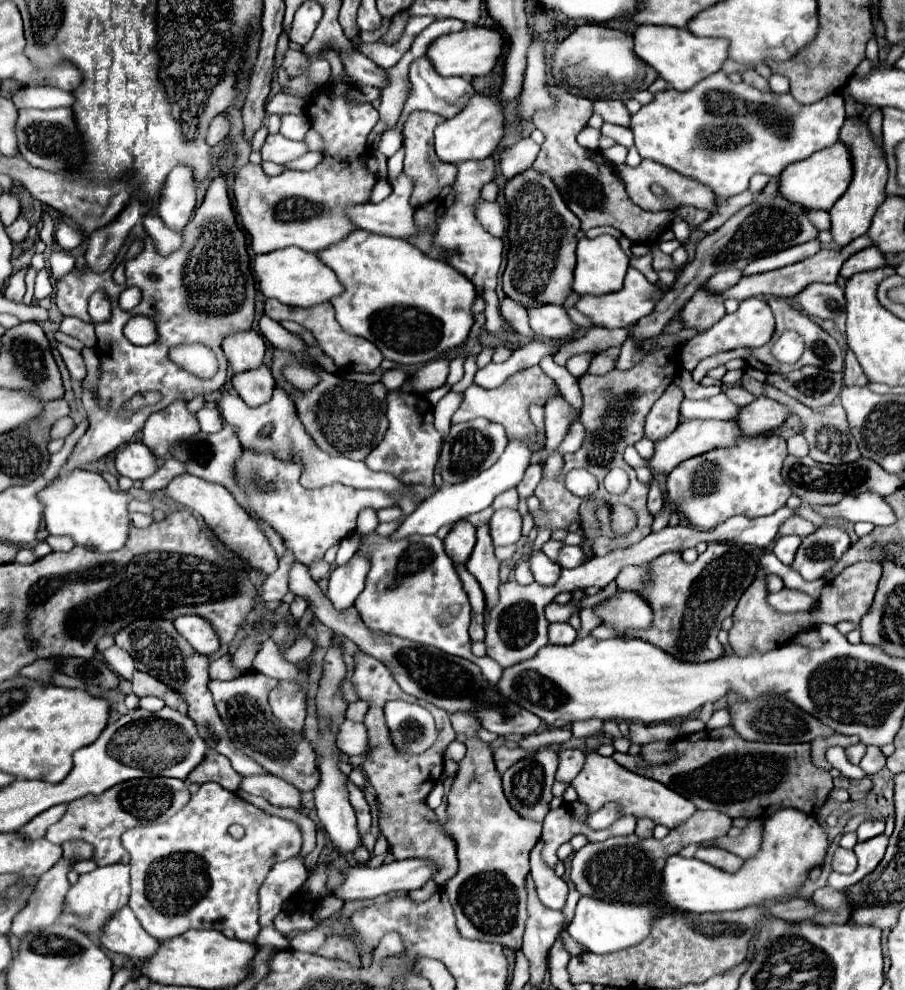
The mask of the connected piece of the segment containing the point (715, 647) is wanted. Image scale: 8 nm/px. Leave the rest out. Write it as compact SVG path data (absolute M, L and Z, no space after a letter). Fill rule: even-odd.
M708 544L706 552L696 558L696 562L686 564L680 556L680 552L662 554L648 568L627 566L622 569L616 578L616 584L620 590L628 590L638 594L642 600L646 600L652 608L654 622L650 628L644 630L626 630L624 638L640 638L644 642L650 642L664 652L672 654L674 658L682 662L712 662L718 660L718 656L724 656L724 648L716 640L720 632L720 624L724 618L732 616L742 592L748 588L748 584L756 576L756 562L748 556L748 552L738 544Z

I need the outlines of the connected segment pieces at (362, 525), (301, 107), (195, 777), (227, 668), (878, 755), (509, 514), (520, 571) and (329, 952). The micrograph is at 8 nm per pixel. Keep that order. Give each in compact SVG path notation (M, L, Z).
M366 508L366 510L362 510L362 512L358 514L358 526L356 526L358 532L362 532L362 534L372 534L376 526L378 526L376 510Z
M278 92L266 106L266 112L268 114L296 114L296 116L306 116L306 102L296 98L296 96L290 96L290 94L284 94L284 92Z
M210 750L208 756L204 758L202 764L198 764L190 776L186 778L188 782L196 782L196 784L204 784L204 782L216 782L220 786L224 786L226 790L238 790L240 788L240 780L242 776L230 766L230 762L224 756L218 756L218 752Z
M230 654L218 658L216 662L210 664L210 678L212 678L212 680L232 680L232 678L236 678L236 676L240 676L240 674L242 674L242 672L234 670L234 668L230 666Z
M868 748L864 760L860 762L860 768L862 768L868 776L872 776L872 774L880 772L880 770L884 768L884 764L886 764L886 756L880 752L880 748Z
M498 510L490 518L490 536L494 548L516 544L522 536L520 530L522 530L522 518L516 510Z
M523 560L515 568L515 580L521 585L534 582L534 577L529 567L528 560Z
M332 936L326 940L326 944L318 950L320 956L326 958L336 958L336 960L346 960L352 966L360 966L360 958L358 958L358 950L356 946L344 938L344 936Z

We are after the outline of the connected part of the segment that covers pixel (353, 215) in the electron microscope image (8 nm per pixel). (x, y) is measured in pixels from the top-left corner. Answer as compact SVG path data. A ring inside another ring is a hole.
M400 176L392 182L392 194L378 204L348 204L348 220L362 230L392 236L392 238L410 238L416 234L414 208L410 208L410 180Z

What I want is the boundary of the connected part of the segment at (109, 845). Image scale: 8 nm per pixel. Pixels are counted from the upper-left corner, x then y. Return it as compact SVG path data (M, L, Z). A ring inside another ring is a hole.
M164 778L128 780L106 790L102 796L84 796L80 798L80 804L68 804L66 814L48 828L46 838L54 844L62 844L72 838L82 838L90 842L94 846L94 862L98 866L108 866L116 862L128 864L130 856L120 844L122 832L150 822L164 822L174 816L184 804L188 804L188 800L190 792L186 784L178 778L166 778L166 782Z

